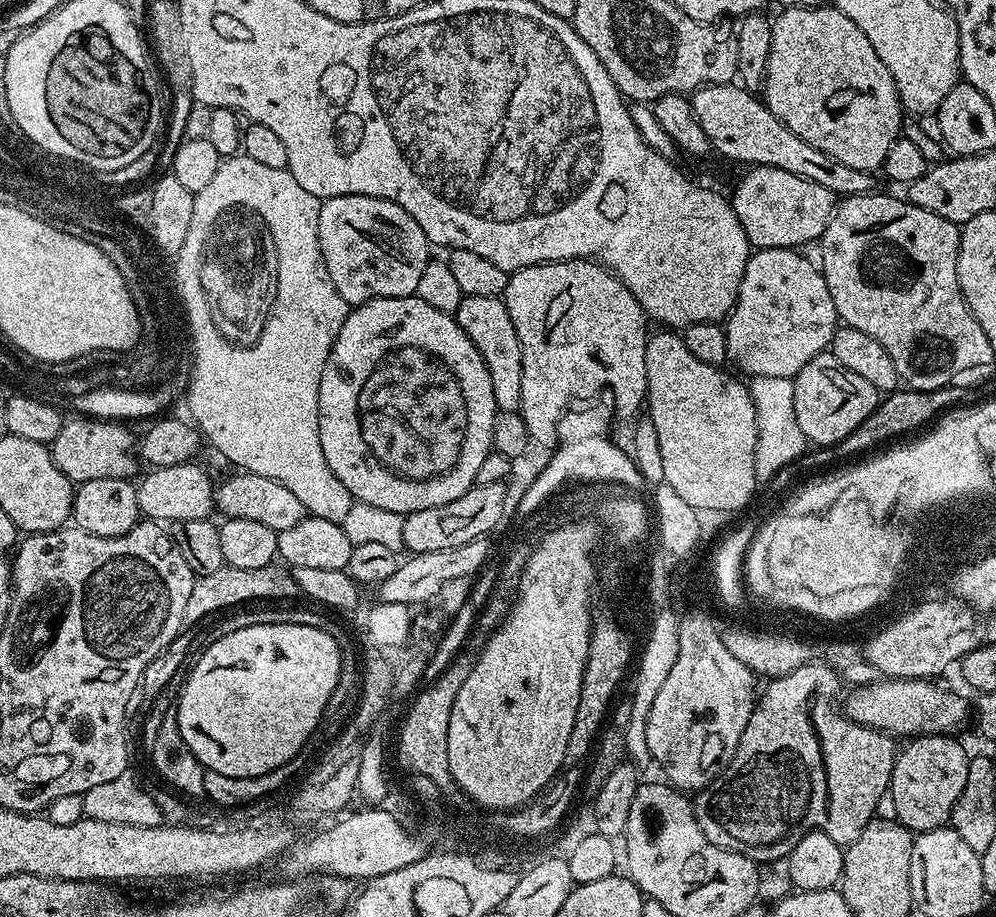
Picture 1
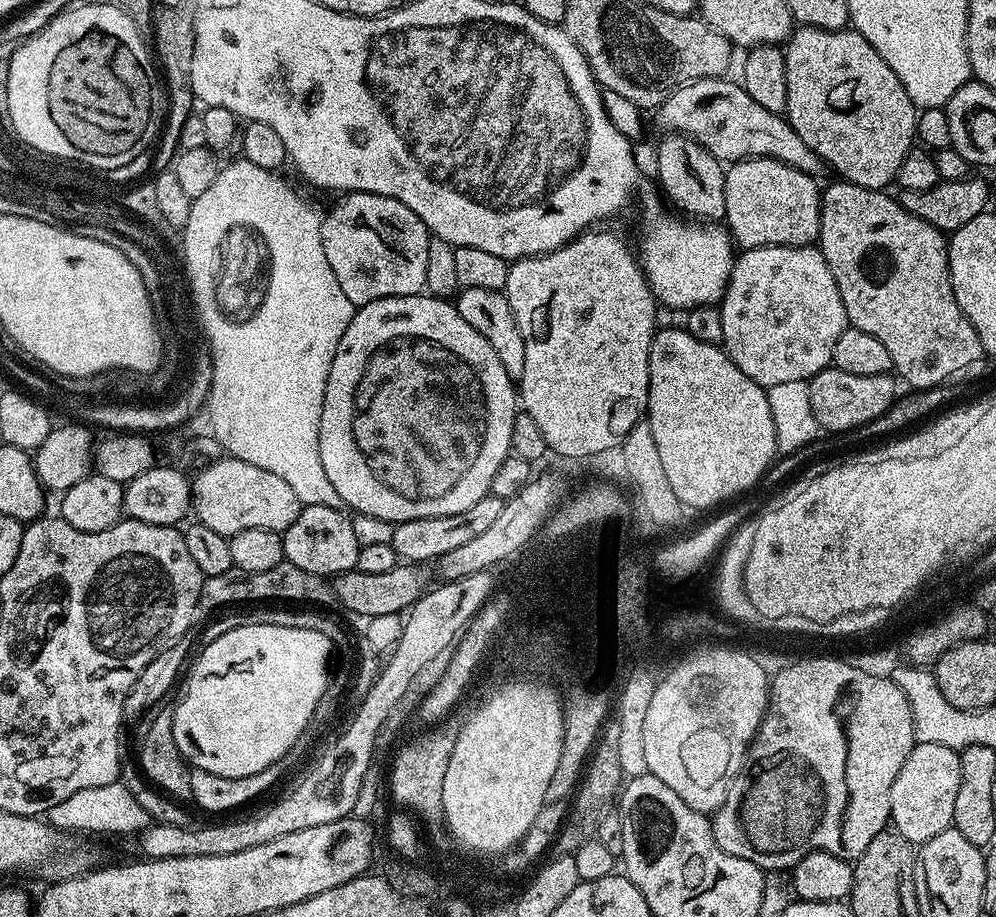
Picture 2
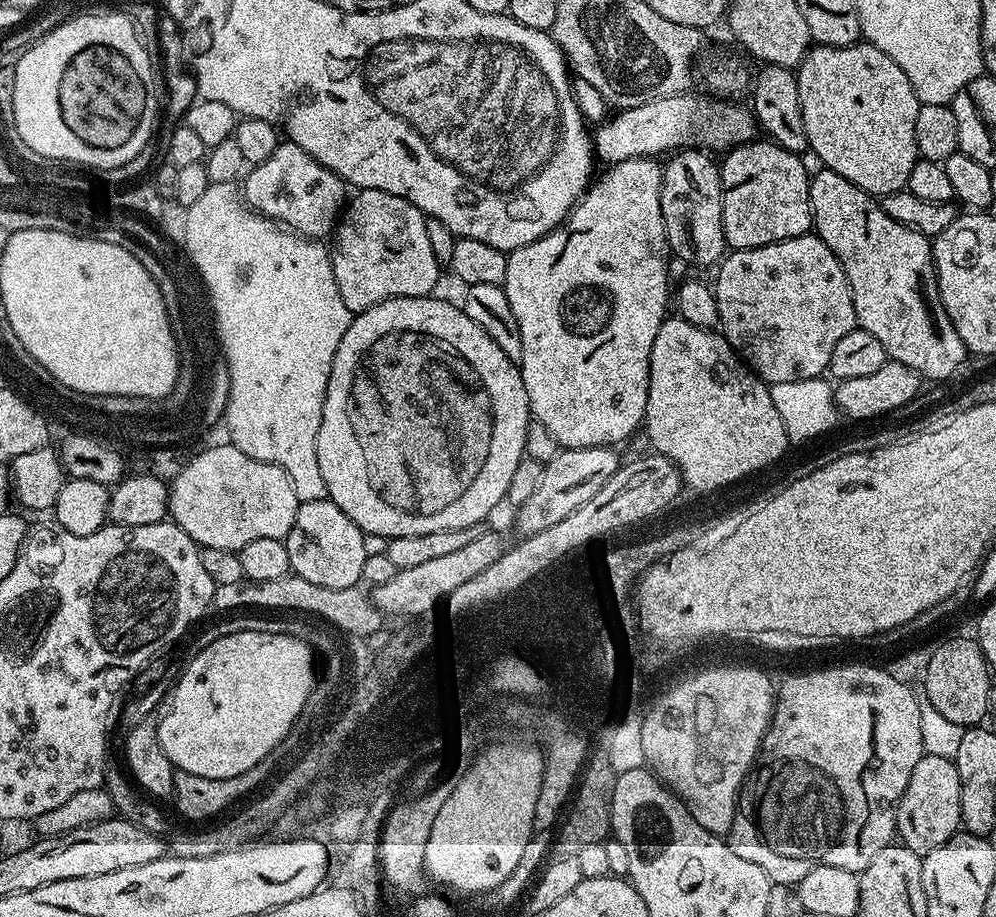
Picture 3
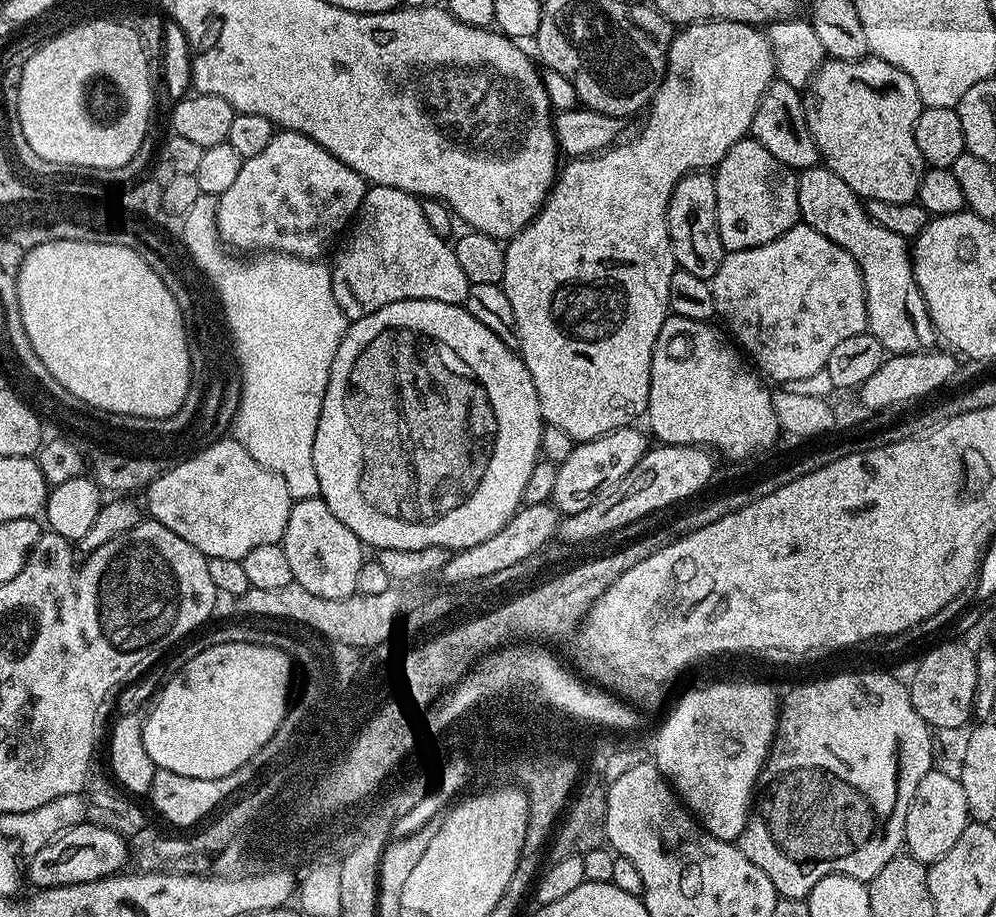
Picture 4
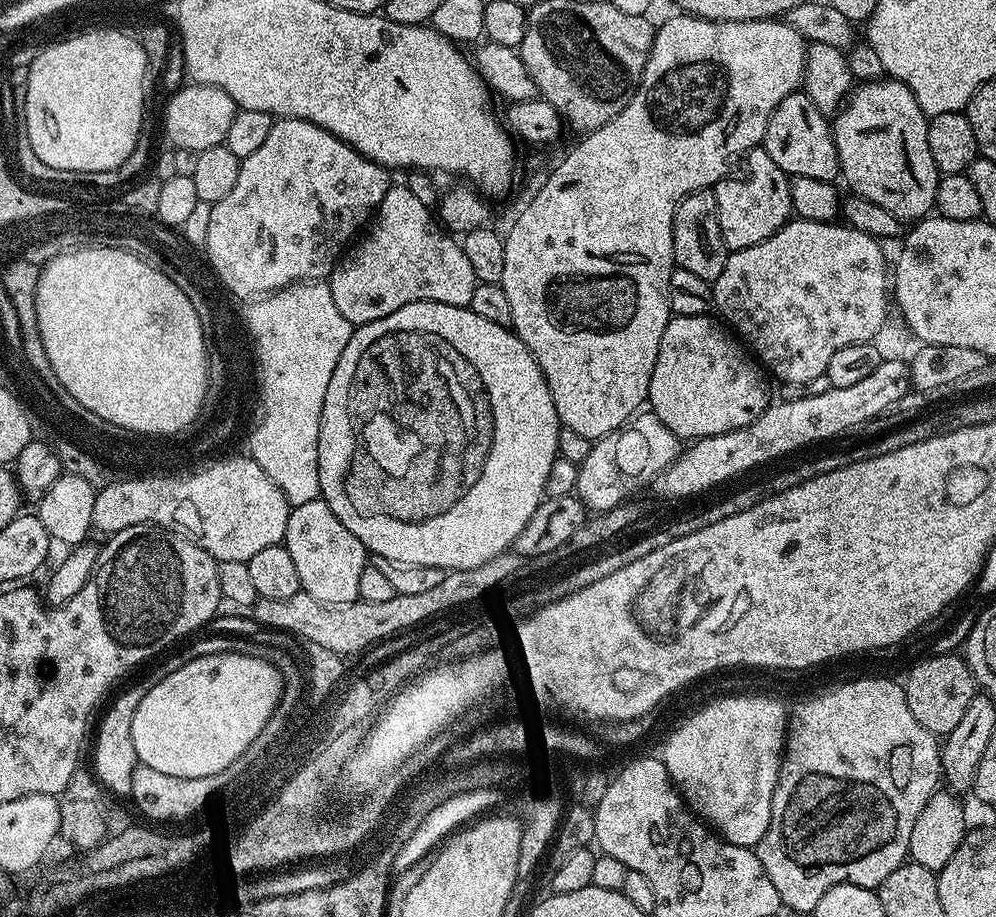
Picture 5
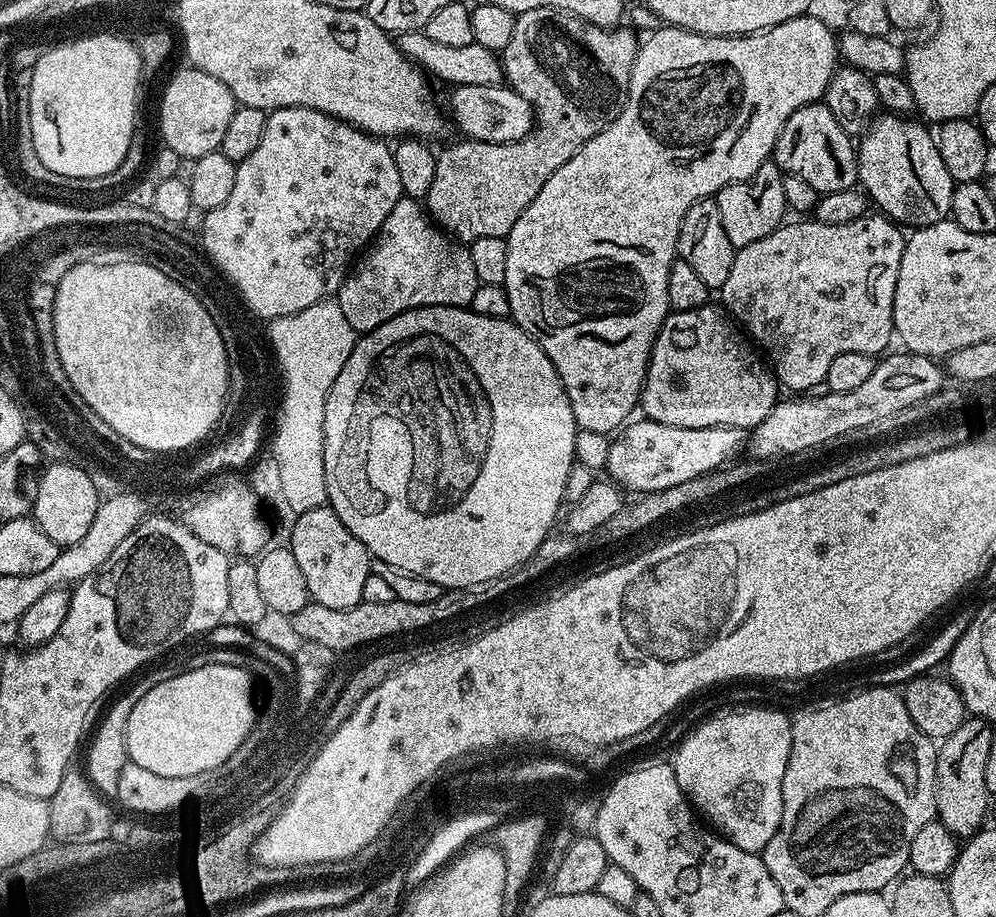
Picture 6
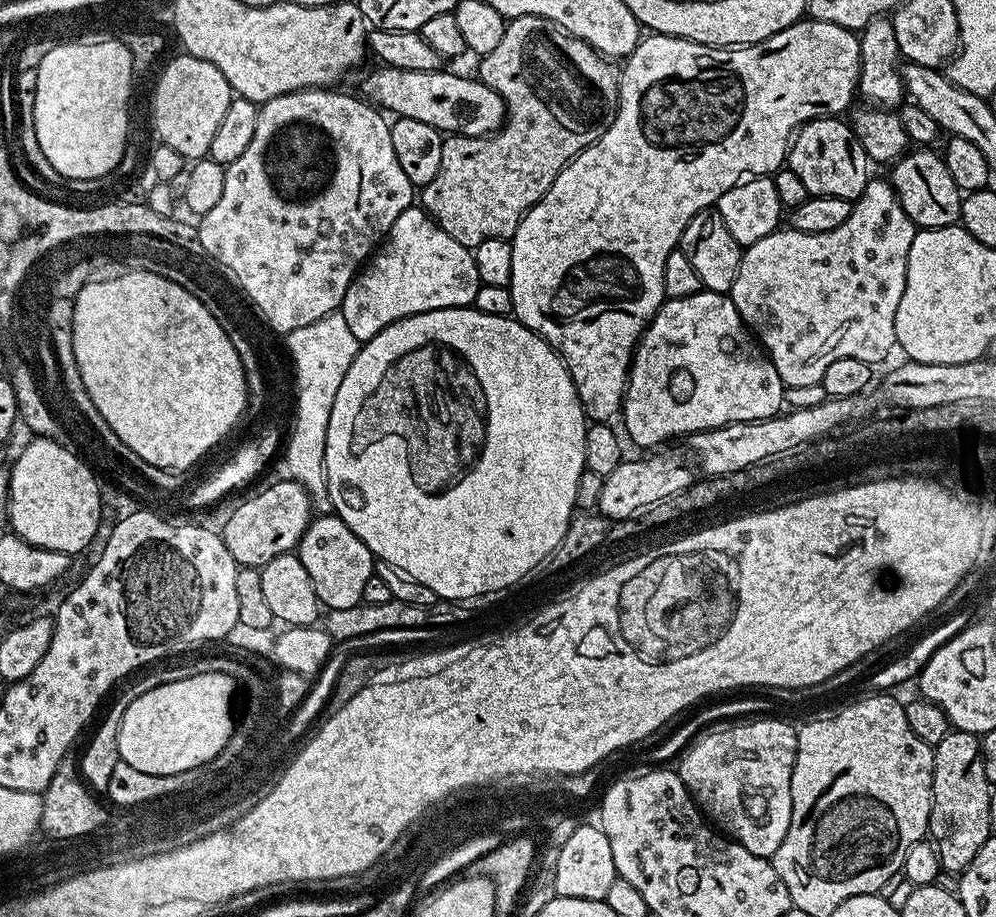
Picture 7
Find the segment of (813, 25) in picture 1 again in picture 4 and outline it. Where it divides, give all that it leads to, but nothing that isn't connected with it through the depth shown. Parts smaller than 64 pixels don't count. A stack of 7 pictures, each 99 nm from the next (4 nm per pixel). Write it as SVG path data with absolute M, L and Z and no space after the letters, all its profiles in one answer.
M871 54L865 56L862 60L834 60L828 58L825 59L824 65L813 76L810 91L807 95L803 97L804 113L808 119L810 134L820 151L823 167L830 169L834 174L838 174L838 178L842 178L842 182L846 182L846 186L850 186L850 190L854 190L857 196L863 198L865 201L877 200L878 202L911 204L916 200L918 188L926 171L926 165L922 154L918 150L918 142L914 142L914 126L920 117L922 105L920 95L918 94L918 86L914 86L914 82L910 82L910 74L906 74L902 70L890 66L890 62L880 60L877 56Z

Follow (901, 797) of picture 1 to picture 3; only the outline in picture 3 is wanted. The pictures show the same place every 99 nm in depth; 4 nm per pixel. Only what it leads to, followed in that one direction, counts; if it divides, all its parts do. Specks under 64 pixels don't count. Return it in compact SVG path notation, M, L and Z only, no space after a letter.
M926 754L914 766L910 782L896 804L896 831L899 843L921 857L961 831L958 770L952 760Z

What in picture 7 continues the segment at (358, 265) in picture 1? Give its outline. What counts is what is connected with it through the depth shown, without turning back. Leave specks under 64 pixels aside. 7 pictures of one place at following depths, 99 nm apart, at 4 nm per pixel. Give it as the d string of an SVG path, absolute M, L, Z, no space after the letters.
M423 207L402 210L388 235L350 282L338 311L346 318L354 338L363 342L374 338L378 330L414 314L475 305L481 283L472 253L473 249L462 246L462 242L454 242Z

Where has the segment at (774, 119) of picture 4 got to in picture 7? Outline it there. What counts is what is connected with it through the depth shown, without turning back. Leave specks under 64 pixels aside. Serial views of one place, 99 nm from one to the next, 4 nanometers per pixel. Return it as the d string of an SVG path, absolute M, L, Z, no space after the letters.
M819 116L802 125L792 137L786 167L806 186L809 196L833 196L853 202L859 200L870 179L870 161L862 142L854 134L847 119Z

